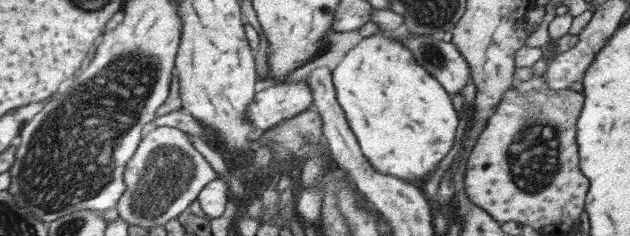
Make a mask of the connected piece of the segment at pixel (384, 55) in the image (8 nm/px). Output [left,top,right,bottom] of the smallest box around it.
[331,29,460,183]

